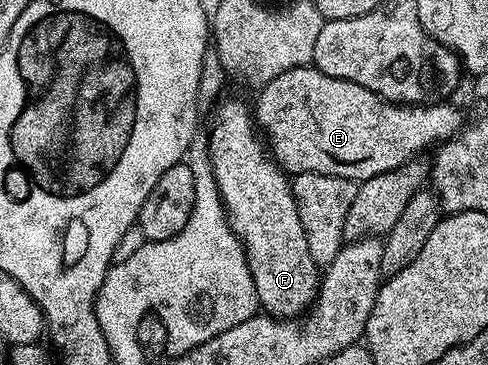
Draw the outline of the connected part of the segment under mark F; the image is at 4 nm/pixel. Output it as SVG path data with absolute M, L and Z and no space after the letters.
M235 97L222 101L218 102L219 110L209 136L211 174L215 176L227 220L247 253L260 306L277 318L291 319L306 314L319 295L321 267L309 255L291 181L275 164L255 124L252 106Z

